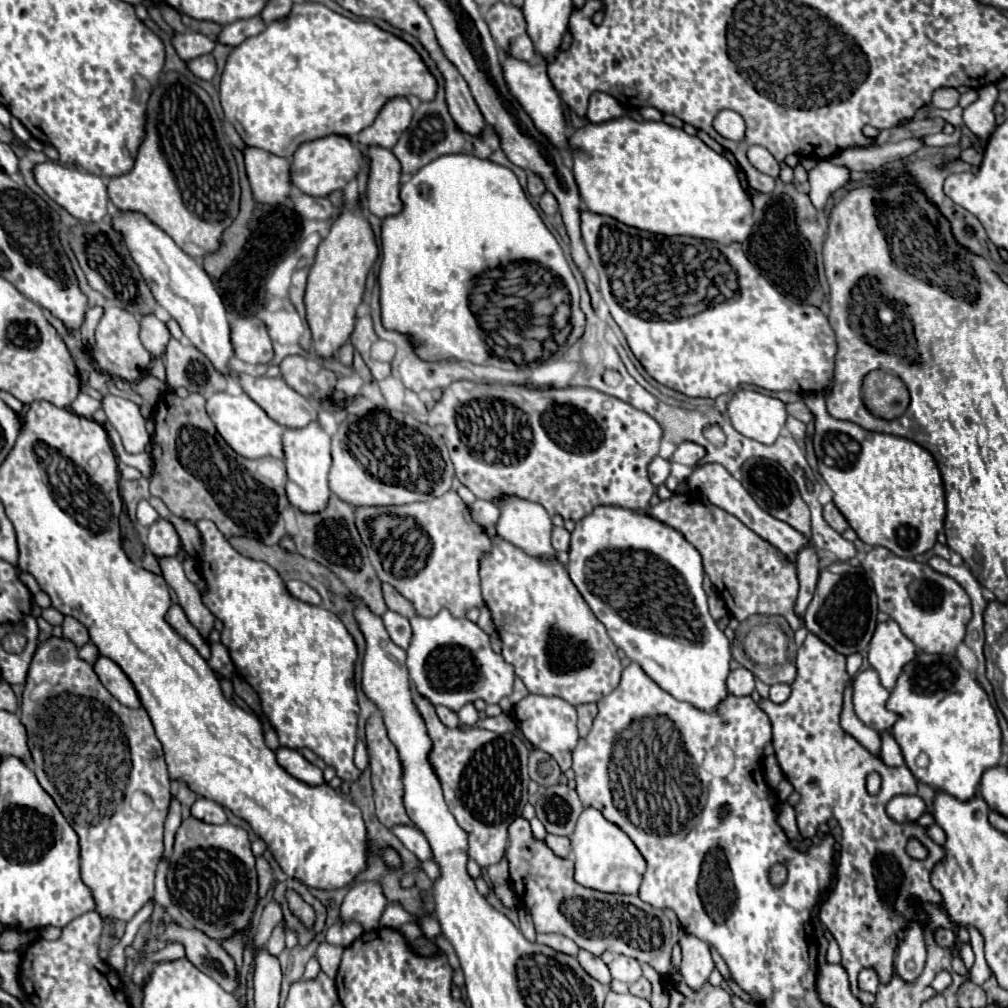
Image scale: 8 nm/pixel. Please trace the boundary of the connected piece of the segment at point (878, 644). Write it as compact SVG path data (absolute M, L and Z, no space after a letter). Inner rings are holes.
M894 620L878 624L870 650L868 662L878 672L880 682L886 690L892 690L902 668L916 658L916 646L902 634L900 626Z

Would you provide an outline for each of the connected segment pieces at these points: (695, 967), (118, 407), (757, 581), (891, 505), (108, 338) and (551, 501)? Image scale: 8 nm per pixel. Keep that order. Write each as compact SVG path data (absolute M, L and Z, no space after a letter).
M684 934L680 938L680 946L682 946L680 972L686 984L690 984L690 988L700 988L714 970L710 948L706 942L692 934Z
M104 394L102 410L106 412L110 424L118 430L122 446L128 454L138 454L146 450L146 446L150 444L150 436L146 432L140 408L132 400L114 394Z
M674 492L672 498L648 508L648 514L670 524L672 528L678 528L686 540L698 548L708 578L736 620L742 622L752 614L778 614L788 620L792 630L804 626L802 616L794 612L800 588L796 564L788 562L776 546L760 538L736 516L692 492Z
M822 394L804 396L804 402L816 416L814 450L818 456L820 474L826 480L826 484L834 490L834 504L844 514L848 524L854 528L858 538L870 546L884 546L900 558L912 558L930 550L936 544L938 530L942 530L944 526L944 512L946 512L944 484L934 456L926 448L908 438L870 432L854 422L832 418L826 412Z
M116 306L104 308L104 316L100 318L96 328L96 346L90 350L90 354L96 360L98 370L110 376L120 376L126 382L138 382L152 360L152 354L146 352L146 348L138 340L138 320L128 310Z
M456 380L444 388L442 398L430 410L428 424L442 428L456 478L482 500L494 500L500 494L514 492L526 500L540 502L550 516L558 512L564 520L570 518L578 522L598 504L646 510L656 492L648 480L648 464L660 450L660 424L646 412L592 388L568 386L540 392L514 384L502 386Z

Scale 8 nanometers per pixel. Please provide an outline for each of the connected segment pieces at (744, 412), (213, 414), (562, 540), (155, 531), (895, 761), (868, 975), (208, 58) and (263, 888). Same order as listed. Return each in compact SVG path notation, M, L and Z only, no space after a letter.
M738 390L728 402L732 426L746 438L774 444L786 422L786 404L756 390Z
M216 392L208 396L206 404L208 416L212 418L214 426L218 428L220 436L234 448L244 458L264 458L264 456L274 456L274 458L284 458L282 450L282 432L284 426L268 418L268 414L246 394L232 396L228 392Z
M564 526L554 528L552 530L552 546L554 546L554 550L556 552L566 552L568 544L570 544L570 532Z
M158 518L148 532L148 548L154 556L176 556L180 550L180 538L172 522Z
M882 732L880 760L882 760L886 766L902 766L902 764L904 764L904 760L902 760L902 752L900 752L896 740L892 738L892 734L888 734L888 732Z
M862 970L858 976L858 988L864 992L876 992L878 990L878 976L874 976L874 970Z
M204 54L204 56L198 56L194 60L188 62L190 70L202 78L202 80L212 80L212 76L216 74L216 60L212 54Z
M264 856L256 858L256 870L258 870L258 882L260 882L260 896L264 896L272 882L272 868Z

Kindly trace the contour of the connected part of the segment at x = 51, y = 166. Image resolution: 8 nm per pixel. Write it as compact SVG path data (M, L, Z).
M42 162L32 168L34 180L38 186L62 208L66 208L74 218L84 220L84 222L98 222L106 216L106 204L108 204L108 192L106 192L106 182L90 172L78 170L78 168L68 168L58 162Z

